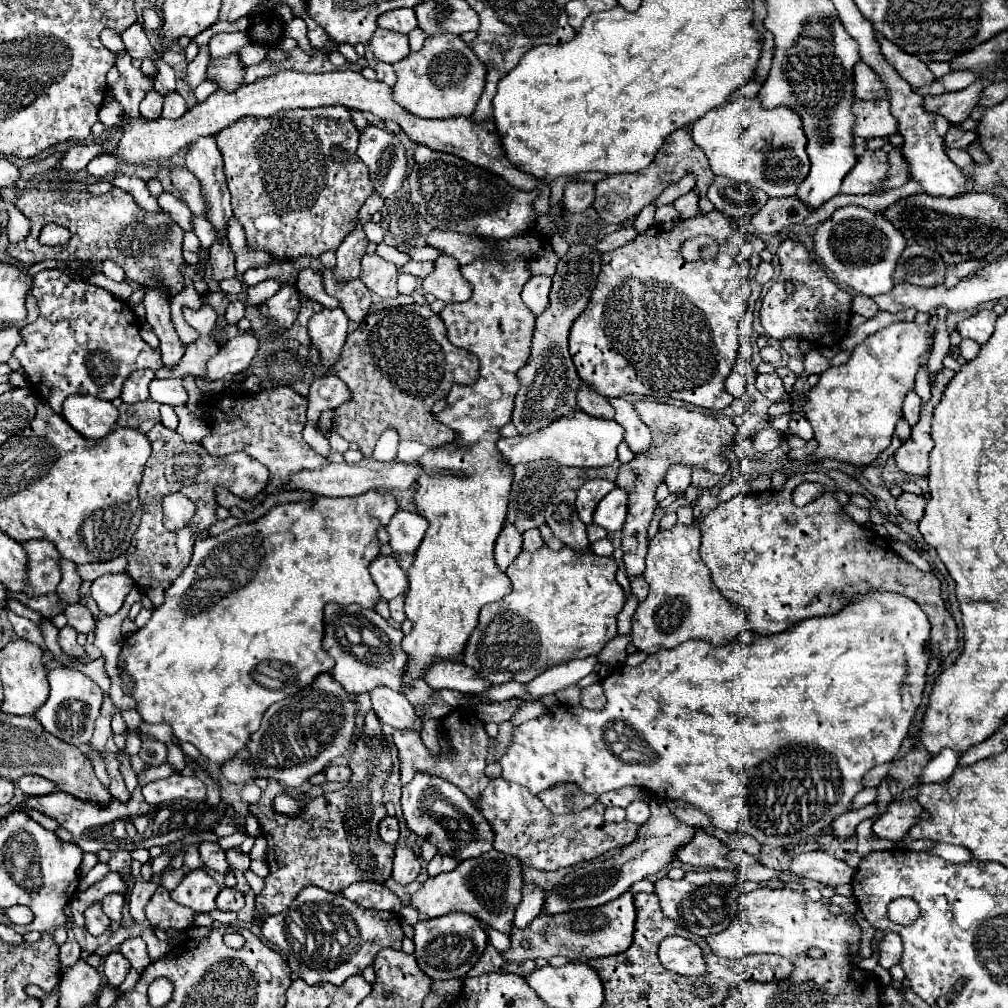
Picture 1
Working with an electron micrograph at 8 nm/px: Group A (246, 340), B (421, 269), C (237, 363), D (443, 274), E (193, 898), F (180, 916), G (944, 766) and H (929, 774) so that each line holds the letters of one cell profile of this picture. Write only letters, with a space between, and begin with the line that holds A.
A C
B
D
E
F
G H

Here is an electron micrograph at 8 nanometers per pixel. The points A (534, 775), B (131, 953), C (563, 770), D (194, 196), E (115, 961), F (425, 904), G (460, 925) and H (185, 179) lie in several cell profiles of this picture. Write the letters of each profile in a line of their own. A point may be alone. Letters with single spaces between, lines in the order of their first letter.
A C
B
D H
E
F
G

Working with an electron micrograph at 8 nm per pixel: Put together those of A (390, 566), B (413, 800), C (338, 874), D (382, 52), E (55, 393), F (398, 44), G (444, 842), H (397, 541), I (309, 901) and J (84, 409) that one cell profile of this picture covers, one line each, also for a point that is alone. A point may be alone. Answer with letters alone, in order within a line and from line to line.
A
B G
C
D F
E
H
I
J

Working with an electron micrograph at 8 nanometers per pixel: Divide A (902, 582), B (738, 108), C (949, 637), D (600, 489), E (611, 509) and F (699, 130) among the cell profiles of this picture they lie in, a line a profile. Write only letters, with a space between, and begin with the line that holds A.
A C
B F
D
E

